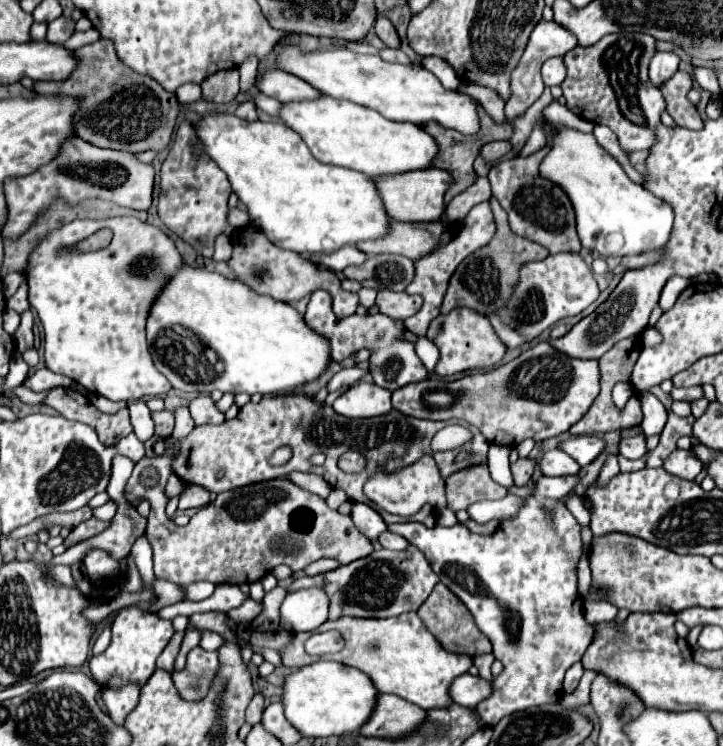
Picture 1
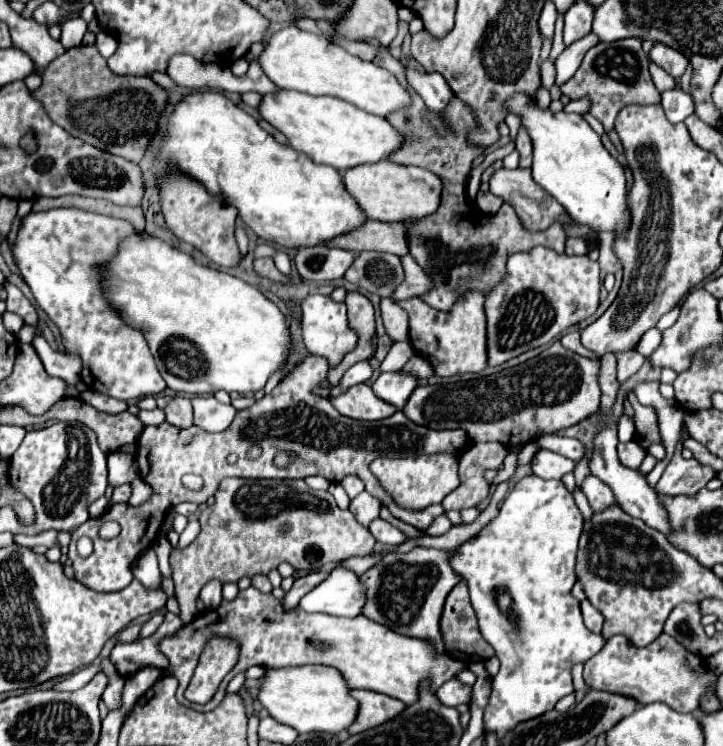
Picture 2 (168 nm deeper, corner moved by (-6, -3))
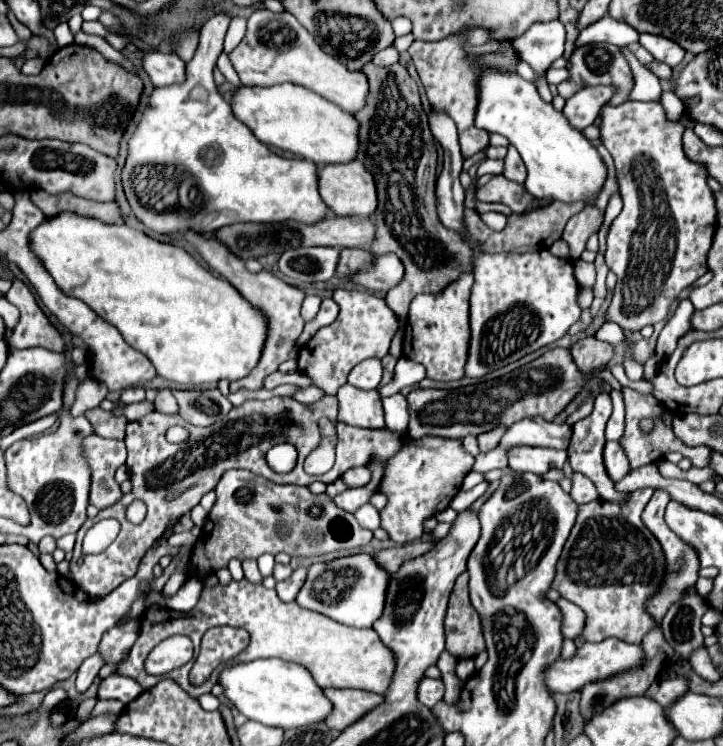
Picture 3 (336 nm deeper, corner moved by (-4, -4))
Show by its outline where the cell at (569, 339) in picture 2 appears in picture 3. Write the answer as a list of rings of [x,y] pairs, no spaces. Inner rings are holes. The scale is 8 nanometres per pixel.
[[[592,335],[570,345],[570,353],[580,371],[592,371],[598,365],[606,365],[614,357],[614,345],[598,341]]]

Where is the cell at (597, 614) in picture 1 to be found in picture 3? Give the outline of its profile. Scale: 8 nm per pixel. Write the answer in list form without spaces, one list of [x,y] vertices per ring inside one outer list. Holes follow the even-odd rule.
[[[558,599],[556,605],[560,607],[562,615],[564,615],[564,625],[562,625],[562,633],[572,639],[576,635],[582,633],[584,629],[584,623],[586,623],[586,615],[584,611],[580,611],[580,607],[576,607],[572,601],[568,599]]]

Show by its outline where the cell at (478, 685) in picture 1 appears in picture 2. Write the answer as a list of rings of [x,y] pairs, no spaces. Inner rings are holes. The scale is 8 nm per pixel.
[[[456,678],[444,682],[438,690],[436,690],[436,698],[444,704],[444,706],[458,706],[458,704],[468,704],[472,698],[472,688],[460,684]]]

